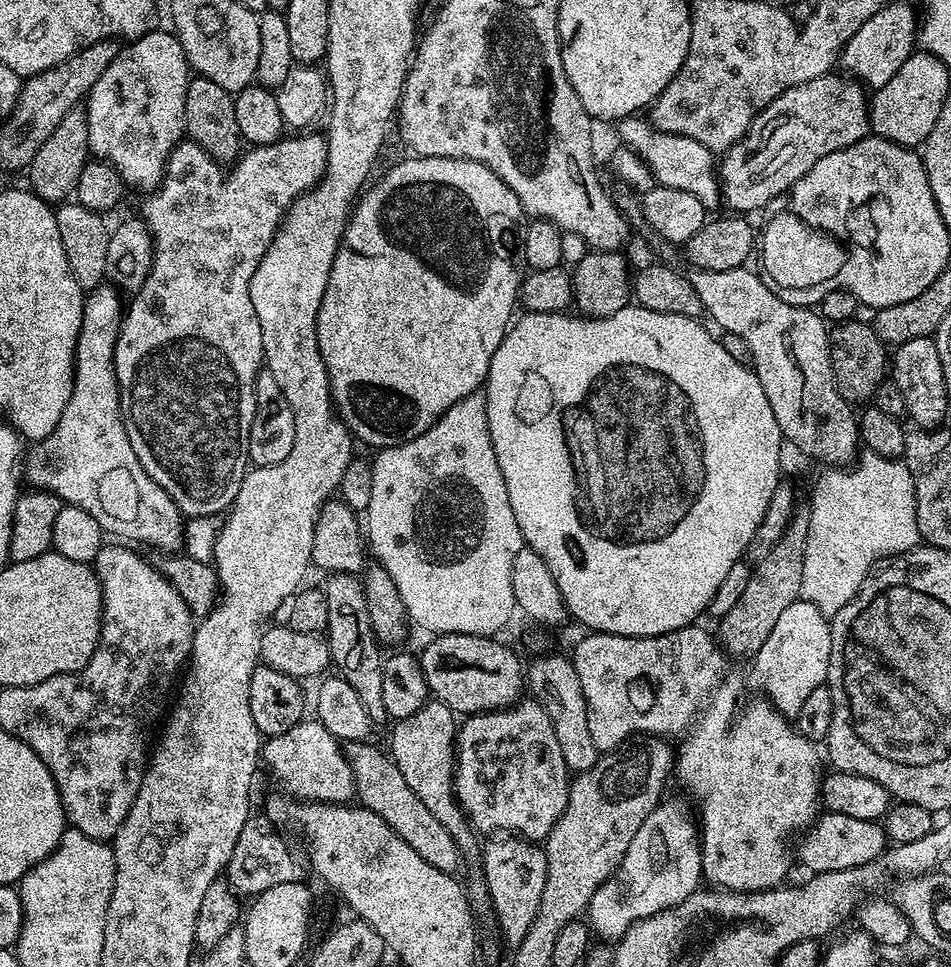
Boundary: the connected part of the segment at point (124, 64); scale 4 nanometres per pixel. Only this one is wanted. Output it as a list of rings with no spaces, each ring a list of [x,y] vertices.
[[[160,31],[125,43],[86,97],[89,153],[115,166],[129,189],[141,188],[144,194],[163,180],[164,166],[185,135],[188,59],[178,37]]]

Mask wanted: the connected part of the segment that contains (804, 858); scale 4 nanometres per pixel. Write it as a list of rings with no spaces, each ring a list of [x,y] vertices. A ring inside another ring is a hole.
[[[825,811],[817,815],[814,823],[799,837],[800,845],[795,845],[794,856],[809,869],[809,873],[854,870],[872,864],[883,856],[890,841],[884,833],[883,823],[863,821],[847,814]]]

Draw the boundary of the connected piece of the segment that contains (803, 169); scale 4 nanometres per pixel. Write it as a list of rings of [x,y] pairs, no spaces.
[[[829,74],[819,76],[810,82],[802,82],[798,86],[790,86],[774,102],[770,102],[754,118],[750,130],[740,143],[730,146],[718,160],[720,178],[720,195],[725,205],[729,204],[736,214],[749,214],[755,208],[767,209],[772,201],[784,195],[788,189],[798,182],[818,162],[818,158],[826,158],[826,154],[834,154],[834,150],[842,150],[846,146],[854,146],[854,142],[864,139],[870,132],[870,96],[865,85],[847,75]]]

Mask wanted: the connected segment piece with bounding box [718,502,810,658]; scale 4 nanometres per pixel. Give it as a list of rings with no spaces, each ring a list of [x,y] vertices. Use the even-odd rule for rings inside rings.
[[[804,502],[797,503],[788,528],[782,534],[782,538],[778,538],[774,550],[770,550],[770,554],[766,554],[766,558],[752,568],[750,582],[746,582],[746,590],[742,593],[742,598],[738,598],[734,610],[719,617],[718,643],[729,657],[755,657],[756,652],[762,650],[762,642],[770,638],[770,630],[774,630],[774,625],[786,611],[786,606],[801,599],[802,562],[806,562],[806,538],[809,526],[809,505]]]

